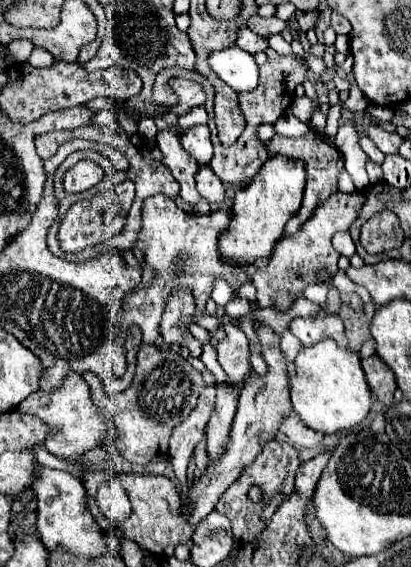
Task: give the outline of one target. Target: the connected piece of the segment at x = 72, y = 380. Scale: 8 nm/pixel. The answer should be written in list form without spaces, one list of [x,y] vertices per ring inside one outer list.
[[[74,372],[66,374],[66,382],[62,382],[62,386],[54,390],[54,394],[44,394],[44,390],[32,392],[18,406],[18,412],[38,416],[46,426],[54,430],[50,432],[50,438],[46,438],[44,446],[50,454],[58,458],[76,458],[86,450],[96,448],[102,442],[102,438],[108,436],[108,428],[110,428],[108,418],[102,412],[98,412],[98,408],[92,404],[88,384],[82,380],[82,376]]]

